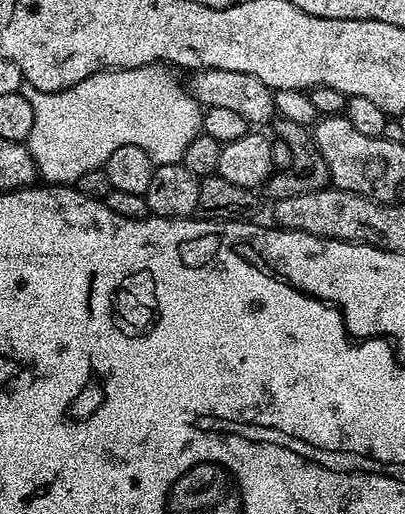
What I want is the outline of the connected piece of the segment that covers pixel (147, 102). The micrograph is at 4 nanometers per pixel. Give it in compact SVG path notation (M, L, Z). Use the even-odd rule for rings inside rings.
M164 65L126 67L100 71L64 91L36 91L25 86L22 94L30 103L33 113L33 125L26 146L36 163L39 178L48 185L75 184L82 173L103 168L110 153L122 145L138 145L138 149L146 149L156 165L181 162L186 145L190 145L190 141L201 134L202 108L191 90L185 84L183 87L171 73Z

